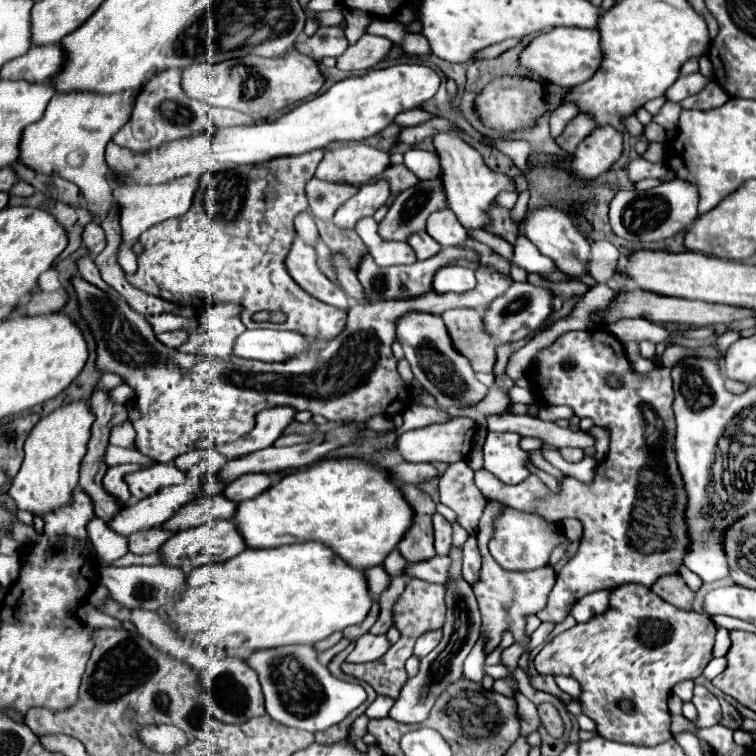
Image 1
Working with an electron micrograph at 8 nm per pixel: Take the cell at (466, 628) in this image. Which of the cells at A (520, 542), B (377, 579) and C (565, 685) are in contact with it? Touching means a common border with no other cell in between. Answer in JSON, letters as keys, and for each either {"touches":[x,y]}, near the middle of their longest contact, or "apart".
{"A":"apart","B":"apart","C":"apart"}

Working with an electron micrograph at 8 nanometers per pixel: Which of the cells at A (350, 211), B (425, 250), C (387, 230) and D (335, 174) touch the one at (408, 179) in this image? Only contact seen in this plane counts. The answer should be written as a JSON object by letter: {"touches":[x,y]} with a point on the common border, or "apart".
{"A":{"touches":[378,181]},"B":"apart","C":{"touches":[402,191]},"D":{"touches":[377,174]}}

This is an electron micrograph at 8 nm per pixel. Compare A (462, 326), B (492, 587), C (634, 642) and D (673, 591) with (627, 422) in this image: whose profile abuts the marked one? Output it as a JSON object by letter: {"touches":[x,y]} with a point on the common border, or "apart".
{"A":"apart","B":{"touches":[547,597]},"C":{"touches":[631,582]},"D":{"touches":[662,577]}}

